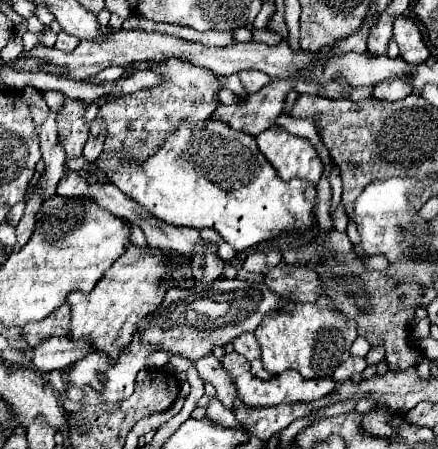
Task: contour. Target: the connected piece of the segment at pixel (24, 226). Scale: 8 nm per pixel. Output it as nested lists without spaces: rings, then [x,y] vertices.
[[[33,197],[33,201],[27,201],[27,207],[25,207],[25,215],[21,217],[21,221],[17,223],[17,245],[23,247],[31,233],[33,233],[33,225],[35,225],[35,213],[37,209],[41,207],[41,201],[37,201],[37,197]]]

